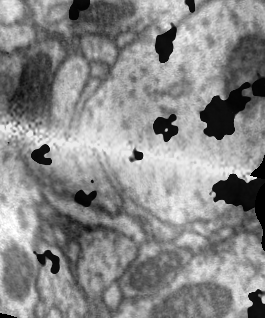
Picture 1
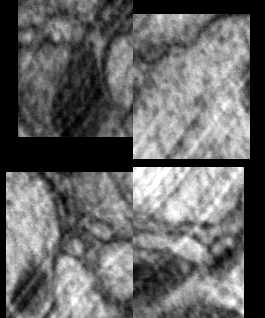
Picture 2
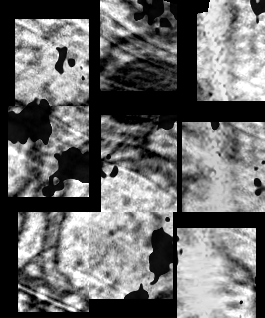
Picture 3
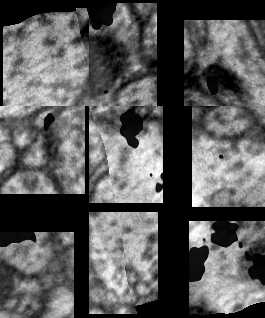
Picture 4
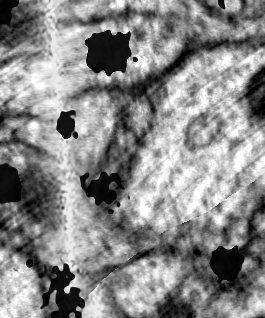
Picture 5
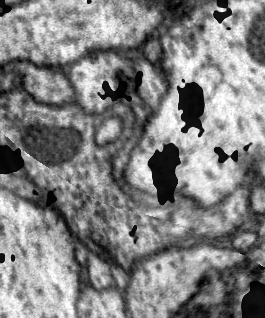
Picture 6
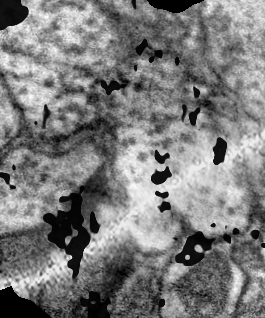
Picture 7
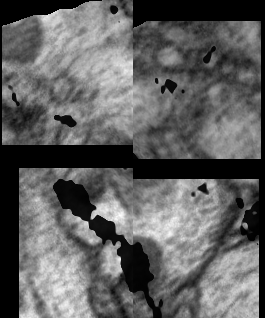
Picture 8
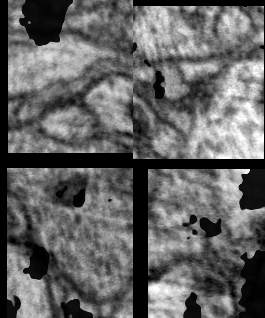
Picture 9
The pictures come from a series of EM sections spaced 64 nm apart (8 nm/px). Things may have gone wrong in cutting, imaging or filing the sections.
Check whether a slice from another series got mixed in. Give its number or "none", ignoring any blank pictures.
7

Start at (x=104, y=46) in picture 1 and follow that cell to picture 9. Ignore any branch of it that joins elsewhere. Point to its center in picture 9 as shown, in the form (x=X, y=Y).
(x=169, y=143)

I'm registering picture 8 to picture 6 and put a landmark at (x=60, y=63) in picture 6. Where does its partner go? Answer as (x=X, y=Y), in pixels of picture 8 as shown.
(x=87, y=258)

